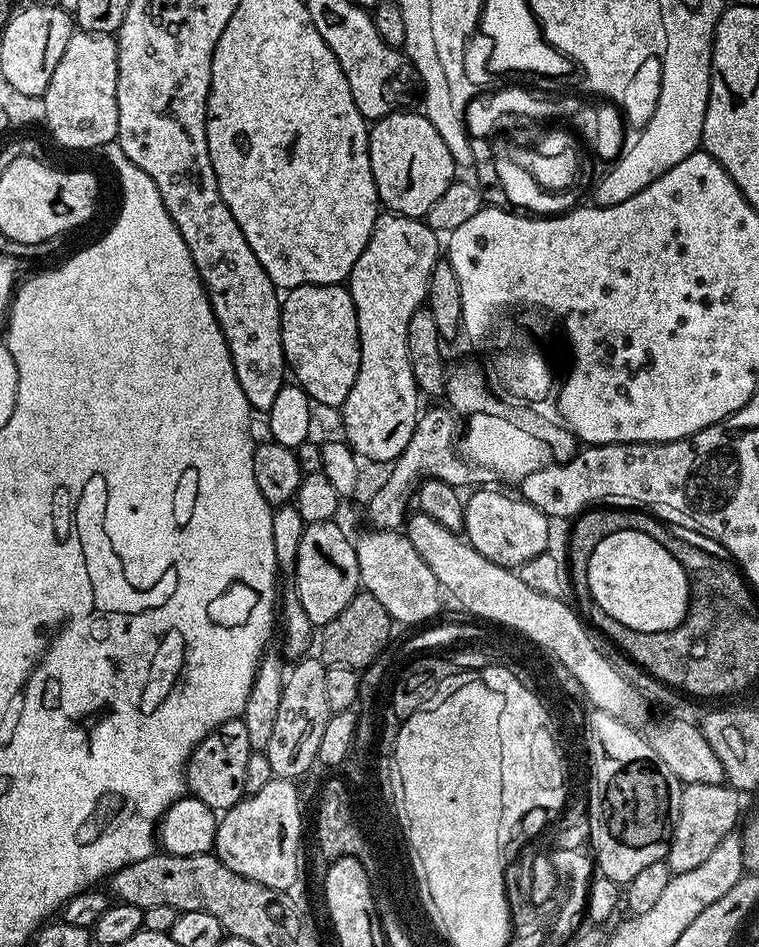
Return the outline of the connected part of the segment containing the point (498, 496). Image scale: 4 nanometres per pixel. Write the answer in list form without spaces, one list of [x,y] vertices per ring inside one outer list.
[[[484,488],[467,497],[462,532],[482,558],[490,558],[490,562],[503,568],[518,570],[530,562],[530,558],[538,558],[538,554],[547,551],[548,519],[529,500],[519,495],[507,496],[504,492],[491,492]]]

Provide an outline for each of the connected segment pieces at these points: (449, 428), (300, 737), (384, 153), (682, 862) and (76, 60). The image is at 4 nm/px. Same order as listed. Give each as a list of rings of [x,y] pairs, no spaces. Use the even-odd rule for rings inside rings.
[[[432,408],[427,412],[428,409],[417,419],[414,434],[410,434],[410,442],[406,442],[406,450],[402,450],[402,454],[391,461],[387,469],[388,477],[368,500],[368,520],[372,523],[369,525],[375,531],[394,532],[405,527],[410,512],[408,503],[413,503],[414,493],[424,480],[441,480],[447,484],[451,480],[470,480],[469,461],[456,453],[457,417],[447,411],[444,413],[440,408]]]
[[[308,654],[295,661],[287,669],[281,690],[281,702],[271,731],[269,746],[263,751],[270,758],[273,777],[295,781],[296,776],[304,776],[317,763],[316,755],[326,722],[332,717],[326,703],[326,674],[328,668],[315,655]],[[292,667],[292,668],[291,668]]]
[[[412,111],[392,112],[371,125],[368,133],[370,170],[374,174],[380,203],[387,211],[398,216],[424,218],[430,206],[434,206],[457,179],[458,165],[428,117]]]
[[[727,783],[714,786],[685,784],[681,787],[678,822],[672,831],[672,841],[666,857],[668,868],[673,874],[702,866],[702,862],[706,862],[706,858],[714,854],[714,846],[718,846],[722,838],[737,831],[742,820],[740,799],[741,793]]]
[[[73,31],[70,42],[66,42],[66,50],[58,66],[54,66],[54,74],[50,78],[50,86],[44,91],[45,118],[43,123],[52,131],[52,136],[64,148],[100,148],[116,140],[118,130],[118,50],[115,39],[111,35]]]

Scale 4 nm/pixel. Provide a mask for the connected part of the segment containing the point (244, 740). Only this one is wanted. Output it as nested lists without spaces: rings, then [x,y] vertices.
[[[243,719],[222,722],[189,756],[186,769],[187,791],[210,806],[213,812],[229,812],[246,795],[246,762],[250,762],[252,753]]]

